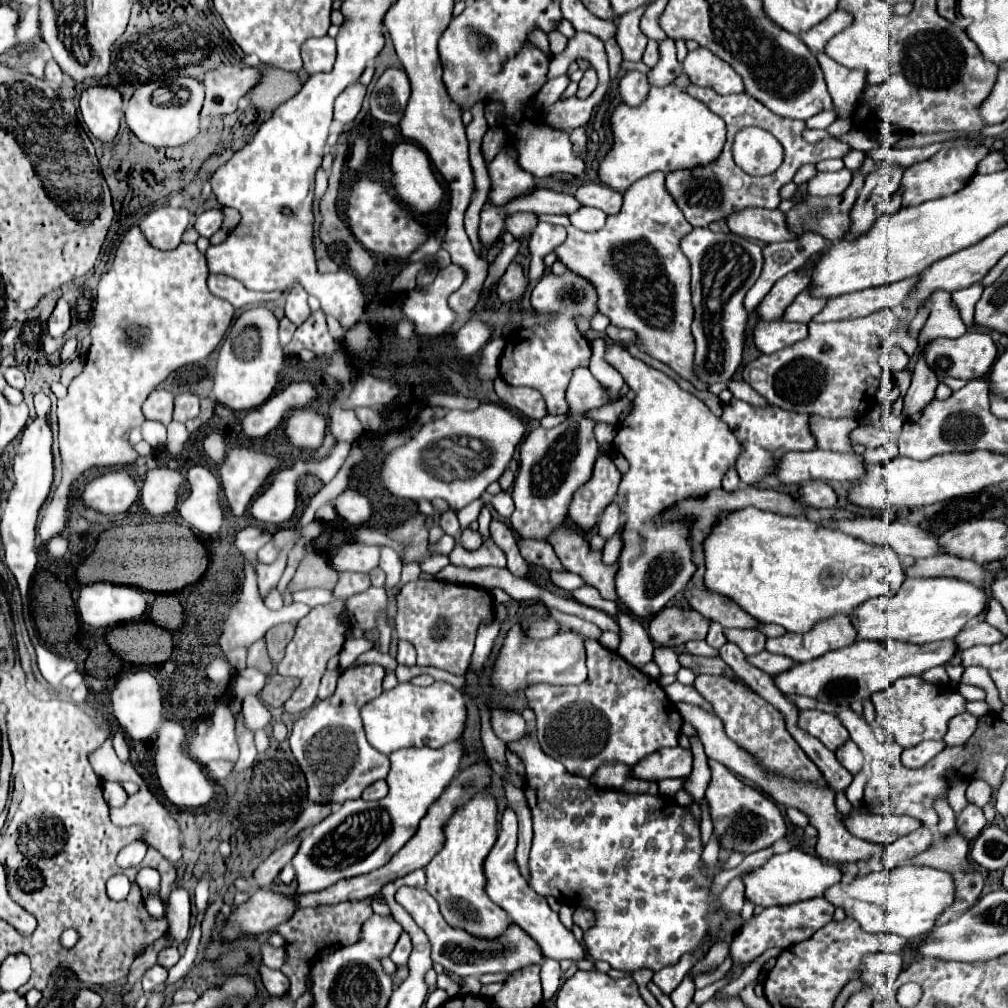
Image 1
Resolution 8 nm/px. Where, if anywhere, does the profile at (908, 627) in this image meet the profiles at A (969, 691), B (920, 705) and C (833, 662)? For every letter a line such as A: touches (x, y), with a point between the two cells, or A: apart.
A: apart
B: apart
C: touches (903, 641)

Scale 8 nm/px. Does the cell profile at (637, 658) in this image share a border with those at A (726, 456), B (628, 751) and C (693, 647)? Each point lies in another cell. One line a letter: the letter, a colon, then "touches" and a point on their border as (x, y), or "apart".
A: touches (636, 618)
B: touches (627, 661)
C: apart

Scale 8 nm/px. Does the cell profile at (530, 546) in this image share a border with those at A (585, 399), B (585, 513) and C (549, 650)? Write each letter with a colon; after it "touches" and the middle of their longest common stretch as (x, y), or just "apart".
A: touches (551, 546)
B: apart
C: apart

